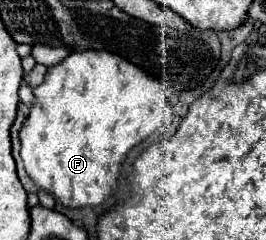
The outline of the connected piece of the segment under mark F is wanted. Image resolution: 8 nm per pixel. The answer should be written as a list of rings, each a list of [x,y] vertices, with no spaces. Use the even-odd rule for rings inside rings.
[[[89,48],[83,52],[71,52],[59,64],[49,66],[45,80],[33,88],[33,104],[19,130],[25,170],[37,182],[37,186],[41,186],[53,198],[59,198],[65,208],[99,206],[113,194],[111,188],[117,184],[117,174],[125,154],[145,138],[159,134],[167,122],[165,114],[169,114],[169,120],[173,120],[171,104],[165,98],[165,86],[137,64],[107,50]]]

